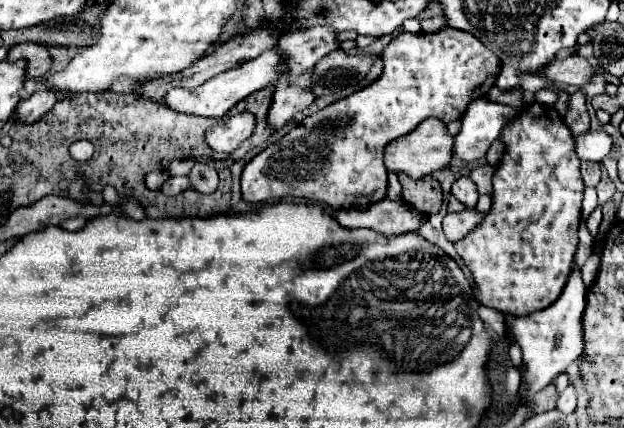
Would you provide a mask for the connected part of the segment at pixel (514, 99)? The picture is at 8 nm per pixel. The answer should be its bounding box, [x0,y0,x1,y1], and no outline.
[489,88,523,108]

